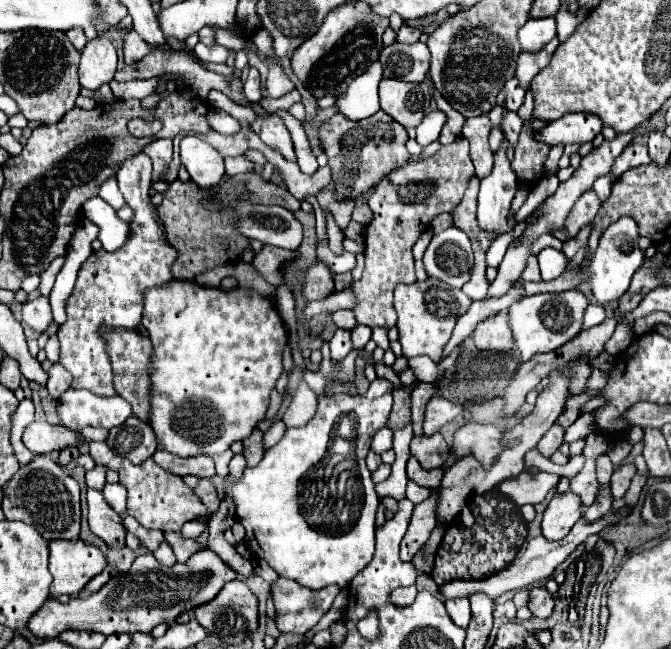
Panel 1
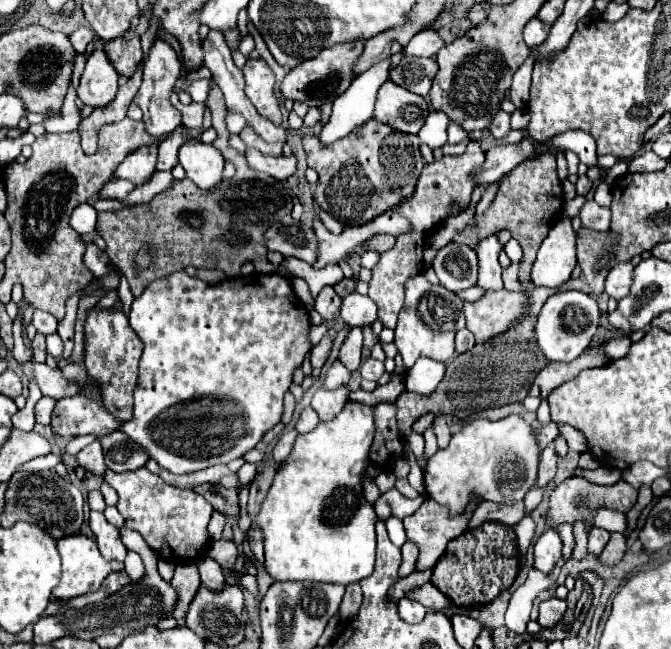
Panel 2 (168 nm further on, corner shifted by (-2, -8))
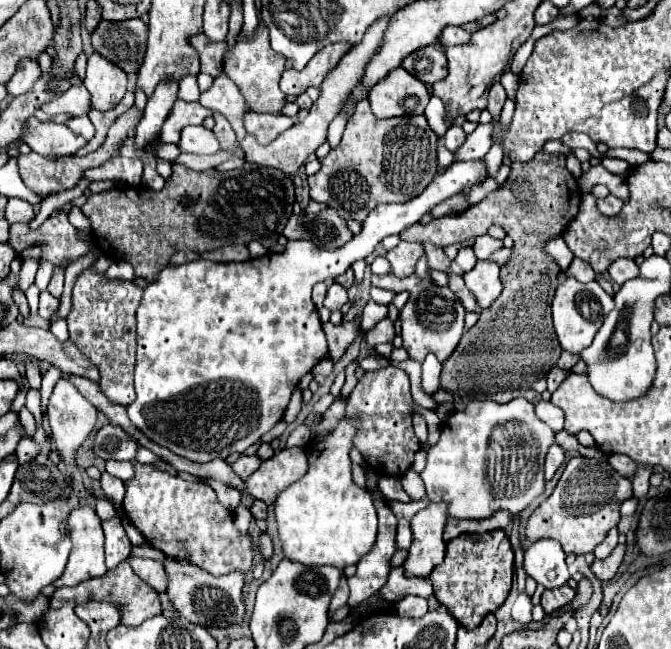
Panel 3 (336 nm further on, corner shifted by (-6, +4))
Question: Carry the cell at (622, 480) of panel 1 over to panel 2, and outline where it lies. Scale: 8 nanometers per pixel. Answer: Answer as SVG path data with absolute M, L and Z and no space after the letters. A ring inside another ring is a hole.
M569 476L565 478L561 484L555 486L555 490L551 492L551 500L549 500L549 512L545 516L545 522L549 528L557 530L561 524L575 524L575 522L583 522L585 530L587 530L587 512L595 512L599 508L611 508L611 510L619 510L619 512L629 512L631 506L637 500L637 490L633 486L629 486L627 482L617 482L615 486L597 486L587 482L581 476Z

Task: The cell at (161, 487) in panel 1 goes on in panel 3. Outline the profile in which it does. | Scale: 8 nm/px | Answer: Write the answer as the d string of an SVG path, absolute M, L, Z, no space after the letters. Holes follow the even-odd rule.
M133 462L135 476L125 482L125 516L143 532L145 540L165 556L189 560L199 568L221 576L233 570L247 572L253 566L253 544L233 526L233 514L223 508L209 484L187 482L153 464Z

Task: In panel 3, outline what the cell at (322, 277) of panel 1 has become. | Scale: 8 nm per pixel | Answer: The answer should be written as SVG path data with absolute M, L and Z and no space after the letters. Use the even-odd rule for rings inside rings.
M333 282L333 284L329 286L329 290L327 290L327 296L325 296L323 306L329 308L329 310L341 310L341 306L347 304L347 300L349 300L349 298L347 298L347 290L345 290L341 284Z

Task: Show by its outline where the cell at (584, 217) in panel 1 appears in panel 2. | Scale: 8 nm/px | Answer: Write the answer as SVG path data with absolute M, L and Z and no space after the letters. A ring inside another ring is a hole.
M595 200L585 202L579 216L581 216L581 222L585 228L599 230L599 232L605 232L609 228L609 222L611 222L611 210L599 206Z

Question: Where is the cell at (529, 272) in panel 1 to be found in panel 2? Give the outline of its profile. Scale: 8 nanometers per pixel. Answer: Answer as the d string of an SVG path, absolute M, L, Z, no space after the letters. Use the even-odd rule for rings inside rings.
M509 264L509 268L503 270L503 282L507 290L519 290L521 284L517 280L517 272L519 272L519 264Z

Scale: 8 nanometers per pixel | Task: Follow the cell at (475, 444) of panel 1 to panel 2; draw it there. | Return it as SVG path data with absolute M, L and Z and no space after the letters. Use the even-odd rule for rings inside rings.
M509 414L507 418L501 418L497 422L491 420L473 420L467 426L463 426L459 432L451 436L451 442L447 448L439 448L427 462L425 468L425 494L433 498L437 504L447 506L451 514L463 514L467 504L471 502L471 496L477 498L477 502L497 502L497 504L517 504L525 498L527 490L533 488L537 480L537 464L539 464L539 446L533 438L531 426L519 416Z

